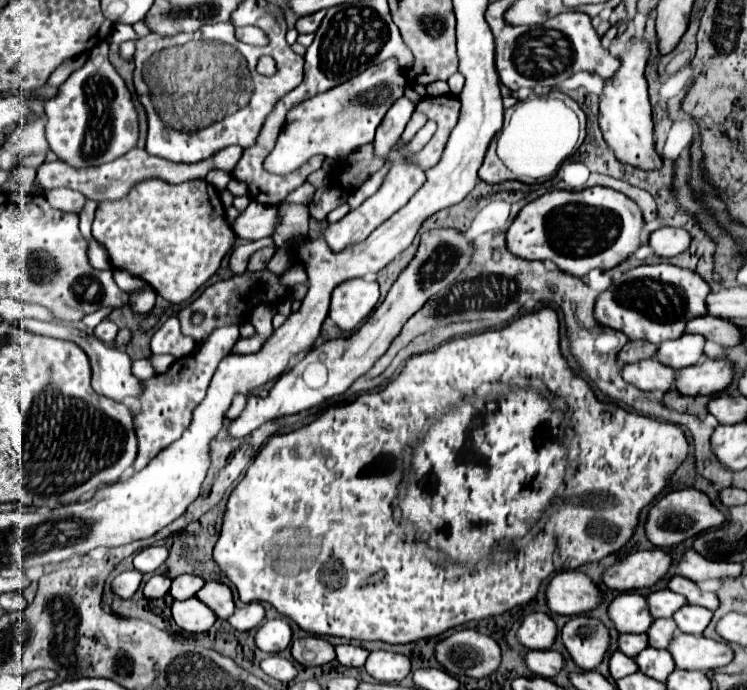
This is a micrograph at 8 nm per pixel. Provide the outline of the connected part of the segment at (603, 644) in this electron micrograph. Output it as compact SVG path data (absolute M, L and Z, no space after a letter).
M572 616L560 636L570 658L582 670L594 670L602 662L610 642L608 628L590 616Z

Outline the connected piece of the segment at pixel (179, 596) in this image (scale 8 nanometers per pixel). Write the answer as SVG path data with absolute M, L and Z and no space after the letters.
M178 576L172 580L172 588L170 588L170 596L174 600L186 600L186 598L192 598L196 596L196 592L204 586L204 580L198 578L198 576Z

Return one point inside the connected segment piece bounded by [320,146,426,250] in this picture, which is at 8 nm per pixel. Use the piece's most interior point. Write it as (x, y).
(401, 183)

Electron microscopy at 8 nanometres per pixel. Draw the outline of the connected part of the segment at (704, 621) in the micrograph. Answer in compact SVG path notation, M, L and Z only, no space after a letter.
M684 604L680 610L676 610L676 614L672 618L674 618L680 632L700 636L712 618L712 612L702 606Z

